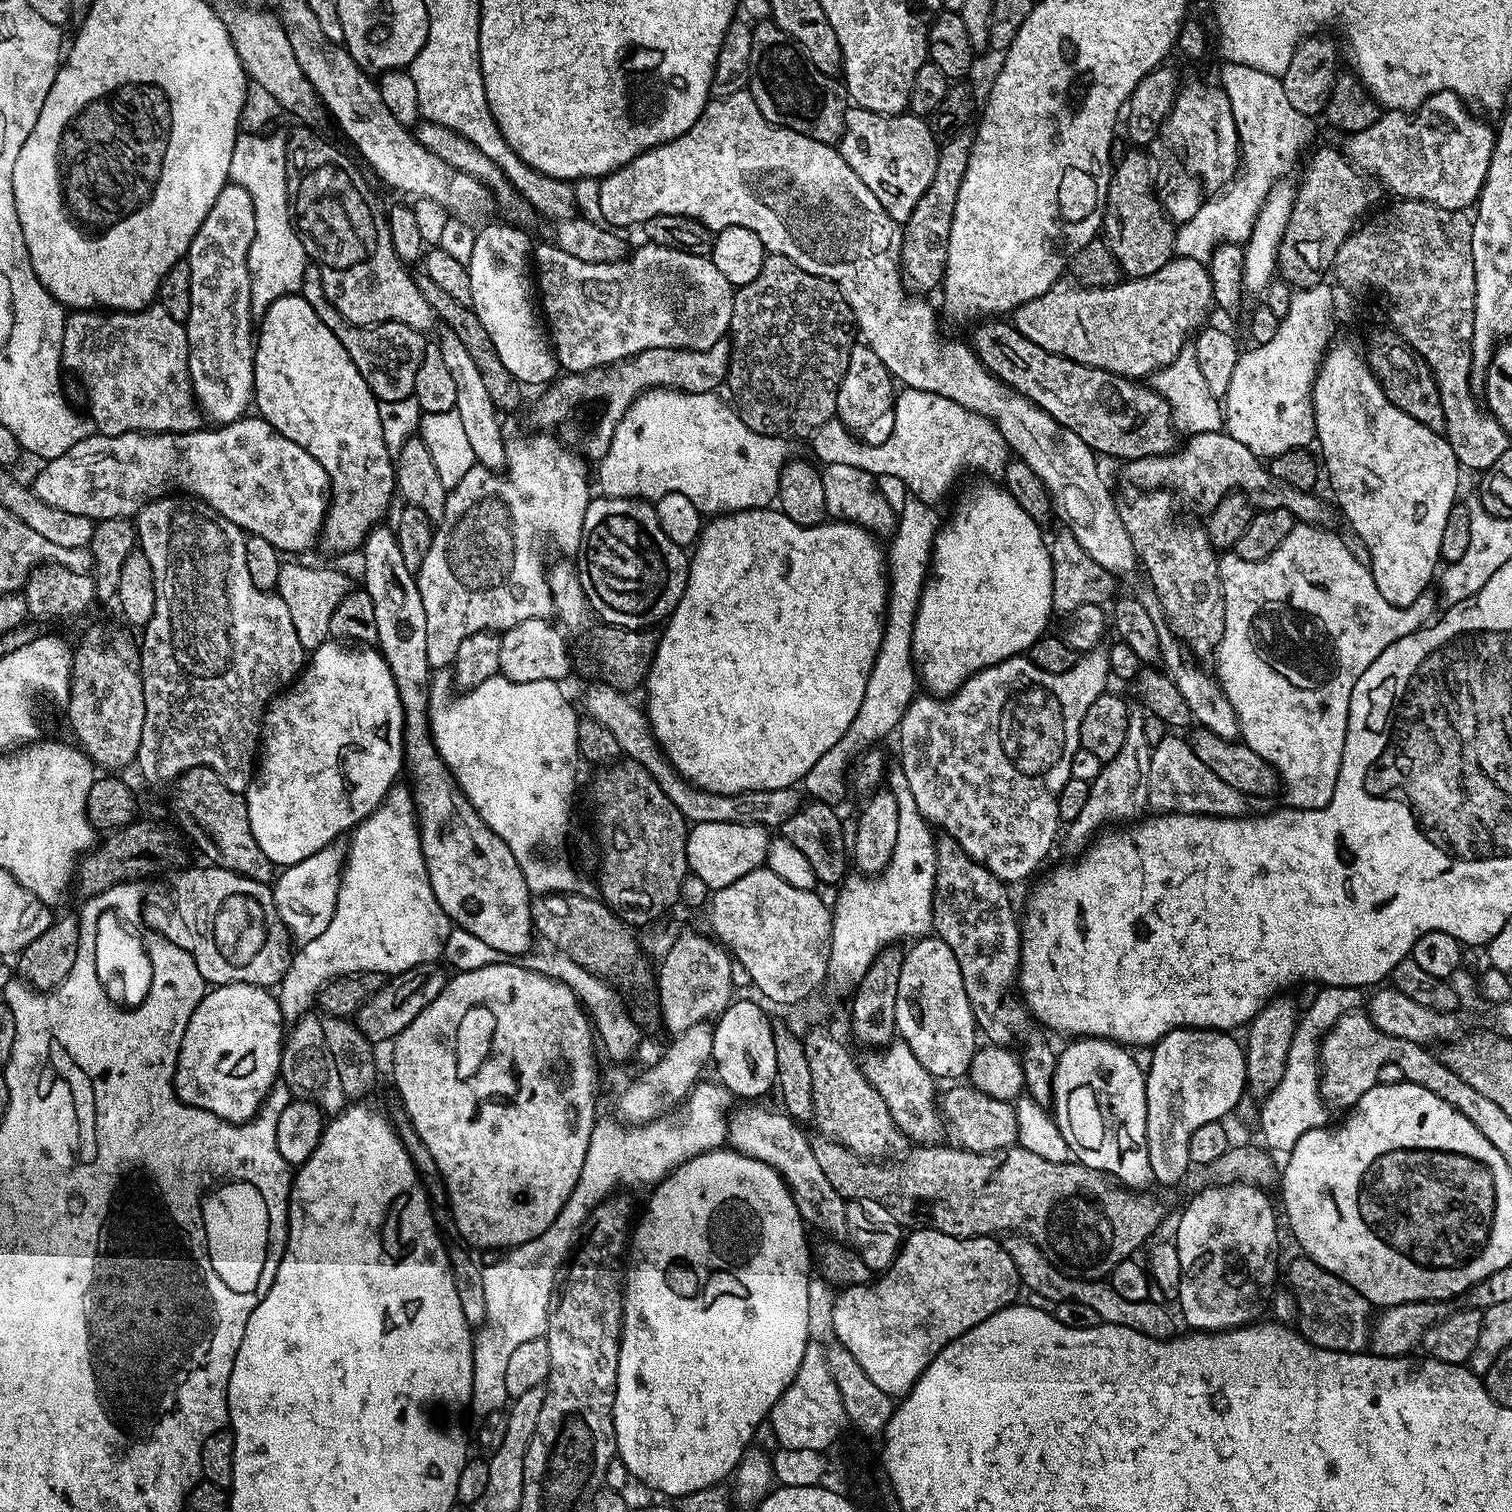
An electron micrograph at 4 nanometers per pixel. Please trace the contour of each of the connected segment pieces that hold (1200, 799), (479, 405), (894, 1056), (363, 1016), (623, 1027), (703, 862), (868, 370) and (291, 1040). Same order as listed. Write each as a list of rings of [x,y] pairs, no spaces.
[[[1169,734],[1155,744],[1150,758],[1150,782],[1148,783],[1148,808],[1157,813],[1195,812],[1201,816],[1243,816],[1246,797],[1234,790],[1206,762],[1194,754],[1191,743],[1180,734]]]
[[[444,330],[438,337],[438,343],[442,350],[442,358],[446,361],[446,367],[450,369],[450,375],[454,377],[454,387],[458,390],[458,398],[454,411],[458,418],[462,418],[462,427],[465,429],[466,438],[474,450],[474,458],[477,465],[493,470],[503,469],[506,465],[506,435],[500,429],[501,413],[490,402],[490,393],[486,391],[486,385],[482,383],[482,373],[478,366],[474,366],[474,358],[470,358],[466,346],[462,346],[458,334]]]
[[[893,1042],[879,1050],[867,1053],[869,1056],[862,1060],[864,1077],[882,1094],[882,1102],[890,1110],[890,1118],[894,1118],[897,1126],[903,1130],[909,1141],[920,1146],[932,1146],[937,1143],[940,1135],[945,1135],[946,1125],[938,1107],[938,1092],[936,1096],[937,1081],[914,1058],[914,1050],[903,1042]]]
[[[437,962],[419,964],[416,968],[397,972],[381,986],[378,994],[374,994],[360,1007],[354,1017],[355,1024],[373,1045],[380,1046],[383,1040],[395,1041],[402,1030],[406,1030],[406,1026],[410,1026],[410,1022],[414,1022],[414,1018],[418,1018],[418,1014],[422,1014],[422,1010],[426,1010],[426,1006],[430,1006],[430,1002],[434,1002],[438,994],[442,994],[450,979],[449,973],[444,973],[444,970],[446,971],[445,965]]]
[[[545,949],[542,952],[529,950],[523,956],[515,957],[514,962],[526,970],[534,970],[535,973],[542,973],[544,977],[562,981],[575,990],[576,996],[581,1000],[593,1022],[603,1053],[605,1050],[607,1056],[614,1062],[628,1061],[635,1054],[642,1034],[637,1022],[630,1016],[624,1002],[625,997],[613,985],[574,962],[564,951]]]
[[[732,822],[698,823],[689,829],[687,862],[689,871],[708,887],[709,891],[724,889],[750,871],[767,863],[771,831],[760,824]]]
[[[863,342],[853,343],[850,362],[846,366],[846,374],[838,386],[836,416],[848,427],[848,431],[863,443],[881,444],[886,442],[886,438],[892,433],[894,410],[896,409],[896,396],[894,391],[892,392],[892,387],[894,387],[893,378],[886,370],[886,366],[882,366],[882,358],[878,358],[878,354],[874,354],[874,350],[870,350],[867,344]]]
[[[307,1012],[302,1019],[293,1023],[285,1041],[282,1074],[293,1097],[315,1101],[324,1113],[333,1116],[344,1111],[348,1099],[339,1081],[334,1056],[325,1045],[321,1022],[319,1015]]]

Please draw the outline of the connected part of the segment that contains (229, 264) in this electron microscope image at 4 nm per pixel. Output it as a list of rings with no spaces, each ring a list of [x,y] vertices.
[[[229,182],[224,185],[222,194],[218,194],[214,206],[210,206],[210,214],[206,214],[206,222],[202,222],[202,226],[198,226],[198,234],[194,234],[194,242],[190,242],[190,250],[186,257],[190,266],[190,312],[184,324],[184,329],[188,335],[188,373],[192,379],[192,393],[196,396],[196,402],[201,413],[207,419],[209,416],[212,419],[209,421],[216,426],[239,420],[249,411],[254,400],[252,390],[254,386],[254,358],[252,357],[254,351],[254,317],[252,315],[252,299],[250,298],[250,282],[252,279],[248,269],[250,242],[254,242],[254,202],[250,198],[250,194],[246,194],[246,190],[242,190],[242,186]]]

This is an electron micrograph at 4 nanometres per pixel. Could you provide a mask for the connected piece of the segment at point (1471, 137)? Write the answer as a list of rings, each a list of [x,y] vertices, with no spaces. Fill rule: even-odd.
[[[1439,92],[1431,96],[1428,101],[1420,105],[1411,114],[1407,112],[1393,112],[1391,110],[1385,111],[1378,122],[1374,122],[1374,126],[1370,126],[1370,130],[1362,130],[1361,132],[1353,132],[1347,137],[1348,148],[1346,147],[1346,155],[1353,164],[1356,165],[1359,171],[1367,174],[1369,177],[1377,176],[1390,191],[1393,192],[1393,197],[1401,200],[1421,200],[1427,204],[1433,204],[1439,208],[1446,210],[1454,210],[1459,212],[1461,210],[1468,210],[1475,205],[1476,201],[1480,199],[1480,191],[1486,182],[1486,174],[1490,166],[1490,158],[1492,151],[1496,145],[1496,137],[1494,135],[1494,128],[1487,124],[1484,120],[1479,120],[1476,116],[1471,116],[1468,113],[1469,105],[1465,103],[1461,97],[1455,96],[1452,92]]]

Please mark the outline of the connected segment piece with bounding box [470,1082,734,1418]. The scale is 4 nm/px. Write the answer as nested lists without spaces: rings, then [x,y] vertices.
[[[697,1083],[696,1087],[683,1101],[678,1117],[674,1120],[659,1118],[652,1123],[629,1126],[619,1119],[597,1119],[594,1130],[590,1134],[590,1146],[586,1146],[586,1162],[582,1162],[582,1174],[578,1174],[578,1182],[574,1182],[574,1190],[570,1190],[570,1198],[566,1198],[566,1206],[550,1222],[550,1226],[538,1238],[534,1238],[525,1244],[519,1244],[516,1248],[507,1249],[501,1260],[493,1264],[483,1265],[482,1286],[486,1290],[486,1323],[475,1333],[472,1346],[472,1402],[470,1412],[476,1418],[483,1418],[495,1412],[504,1412],[510,1397],[506,1390],[506,1366],[510,1362],[510,1354],[514,1349],[522,1346],[522,1342],[534,1342],[543,1340],[548,1335],[548,1313],[551,1312],[554,1303],[554,1293],[558,1288],[558,1277],[581,1235],[584,1224],[590,1213],[605,1200],[613,1195],[616,1187],[640,1188],[643,1184],[655,1186],[665,1180],[669,1174],[679,1166],[690,1162],[703,1152],[713,1152],[716,1148],[725,1147],[728,1139],[728,1126],[724,1111],[734,1103],[734,1097],[723,1084]]]

